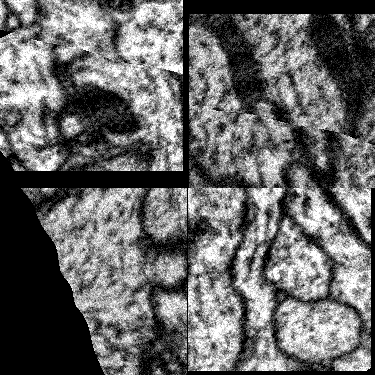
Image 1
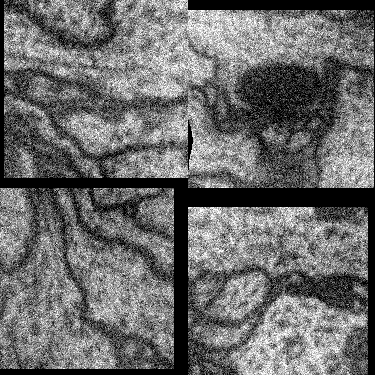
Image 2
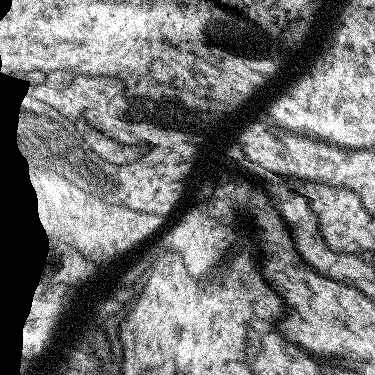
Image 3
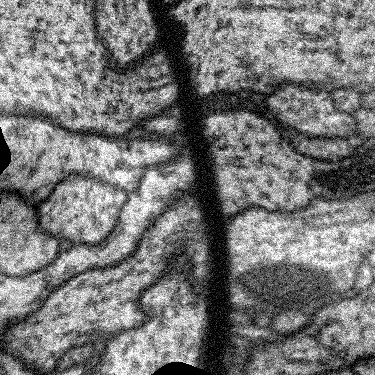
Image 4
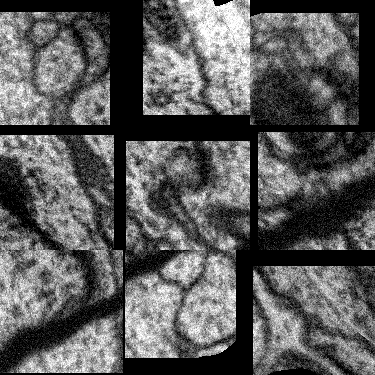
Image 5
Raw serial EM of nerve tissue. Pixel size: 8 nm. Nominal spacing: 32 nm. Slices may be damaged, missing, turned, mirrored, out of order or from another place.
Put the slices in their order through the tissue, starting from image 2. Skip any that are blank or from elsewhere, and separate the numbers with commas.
2, 5, 3, 4, 1

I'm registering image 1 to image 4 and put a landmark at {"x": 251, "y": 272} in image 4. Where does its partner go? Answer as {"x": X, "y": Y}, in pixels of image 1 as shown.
{"x": 135, "y": 120}

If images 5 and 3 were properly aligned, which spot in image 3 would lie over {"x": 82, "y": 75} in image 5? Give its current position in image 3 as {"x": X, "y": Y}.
{"x": 138, "y": 143}

